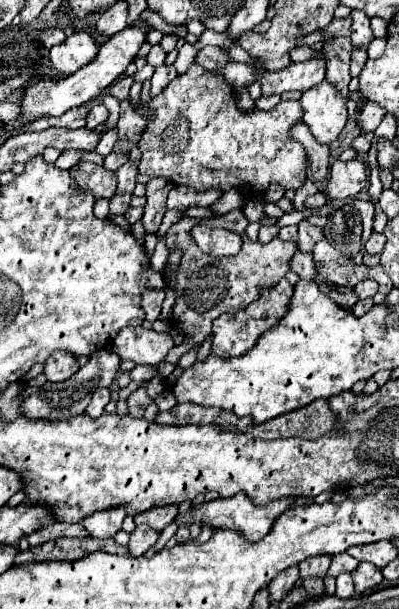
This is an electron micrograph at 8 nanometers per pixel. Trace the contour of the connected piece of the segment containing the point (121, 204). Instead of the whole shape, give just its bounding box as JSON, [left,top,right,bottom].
[110,193,132,219]

